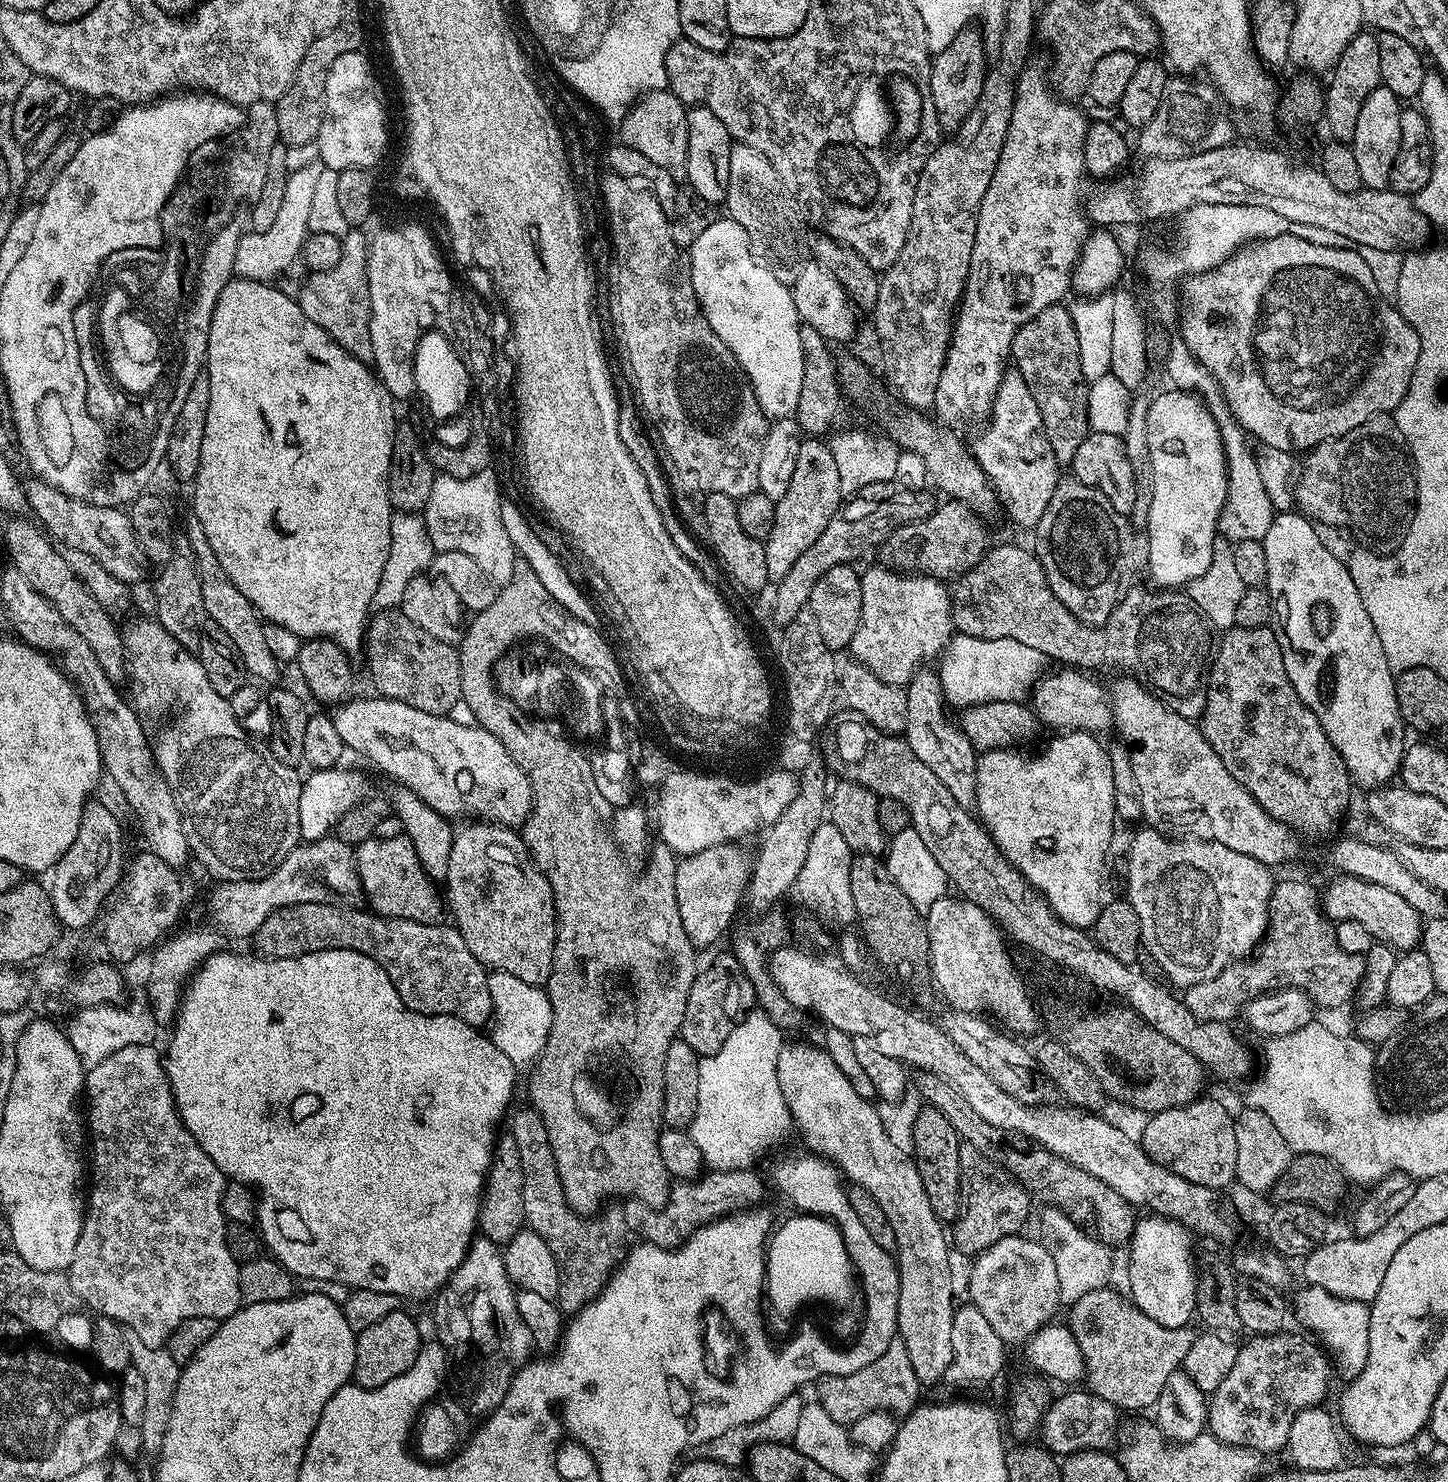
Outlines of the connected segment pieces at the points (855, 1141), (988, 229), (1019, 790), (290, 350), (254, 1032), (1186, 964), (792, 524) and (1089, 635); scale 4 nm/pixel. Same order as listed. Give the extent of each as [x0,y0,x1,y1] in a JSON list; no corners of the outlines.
[[778,1043,956,1387],[932,67,1090,426],[974,730,1116,930],[191,278,398,654],[164,950,518,1301],[1126,826,1274,989],[763,438,842,581],[949,544,1151,684]]

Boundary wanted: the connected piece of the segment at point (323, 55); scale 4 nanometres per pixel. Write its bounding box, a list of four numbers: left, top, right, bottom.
[275,21,365,148]

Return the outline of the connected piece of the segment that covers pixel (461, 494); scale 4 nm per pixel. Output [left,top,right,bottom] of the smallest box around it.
[422,472,518,582]

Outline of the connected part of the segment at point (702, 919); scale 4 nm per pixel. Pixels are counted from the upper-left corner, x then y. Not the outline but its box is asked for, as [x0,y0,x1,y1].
[674,842,753,950]

